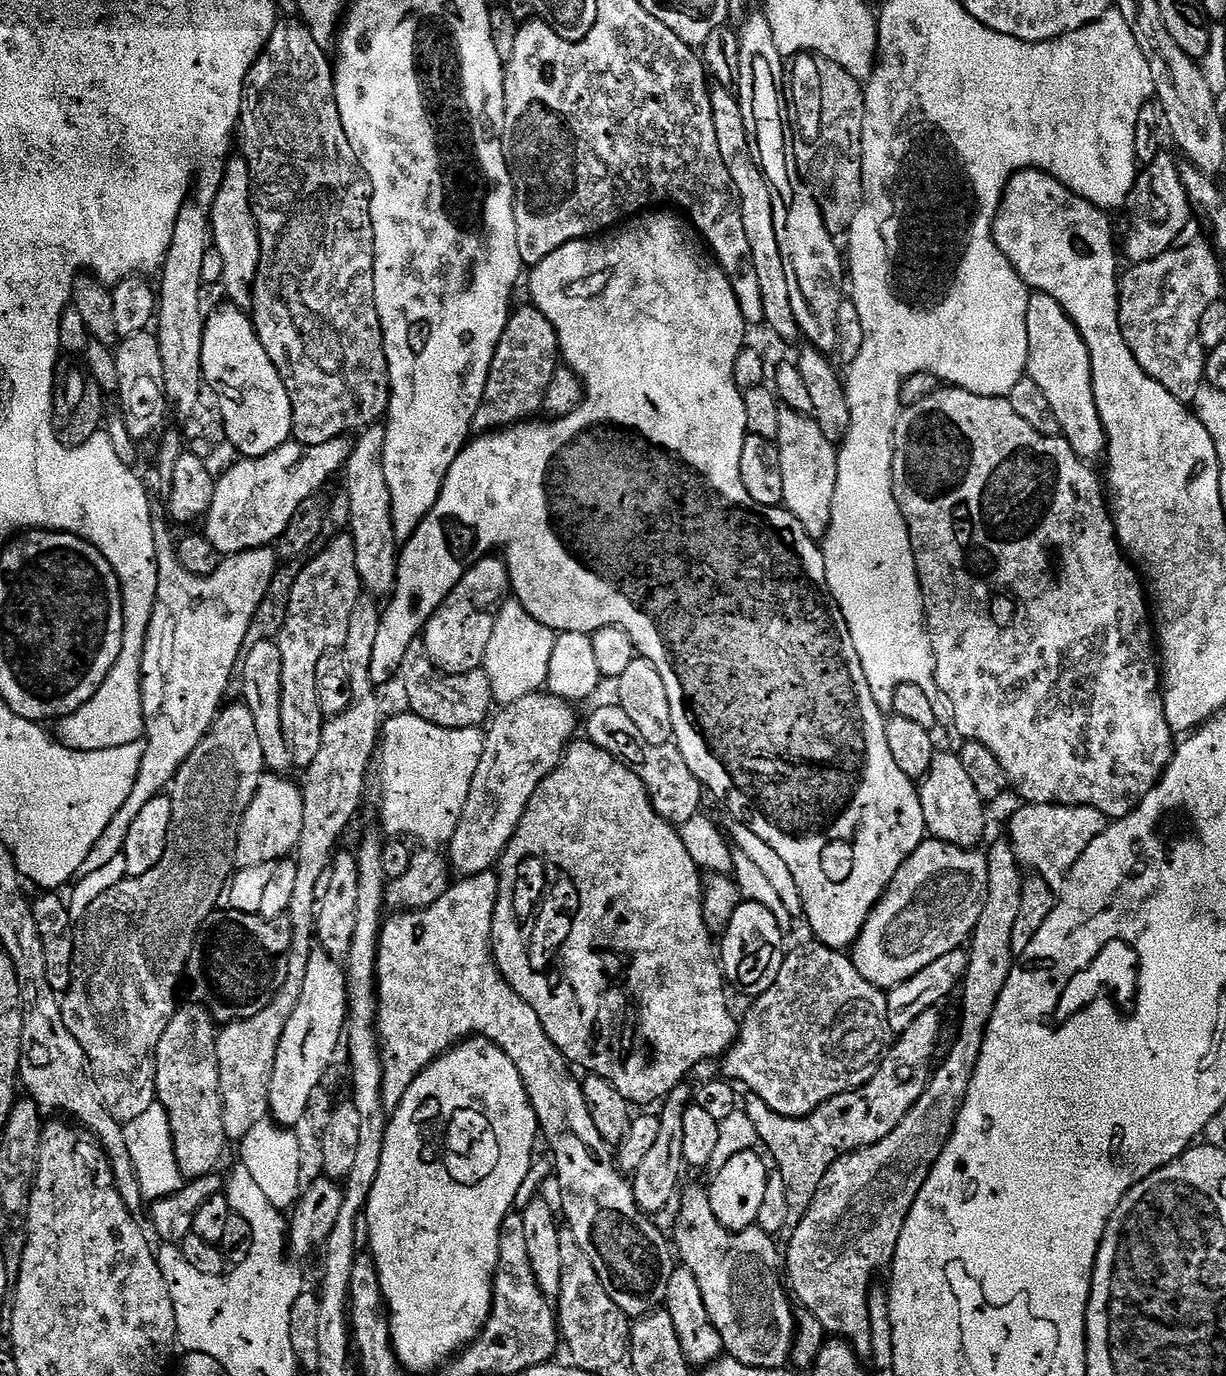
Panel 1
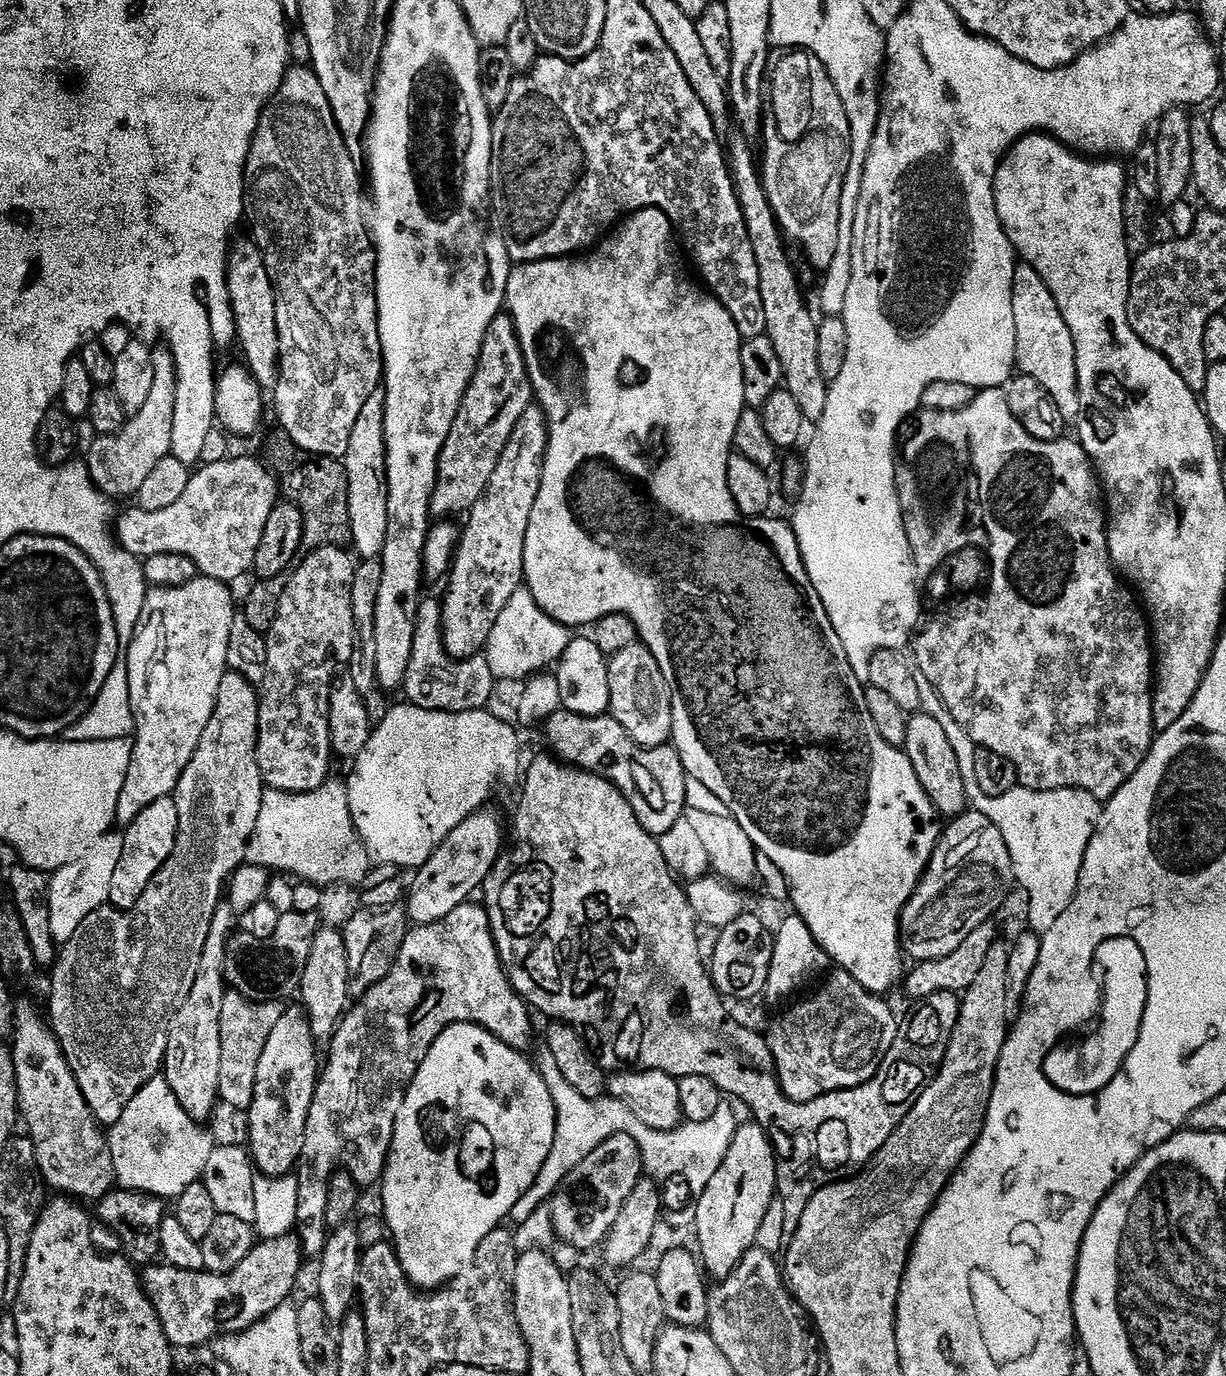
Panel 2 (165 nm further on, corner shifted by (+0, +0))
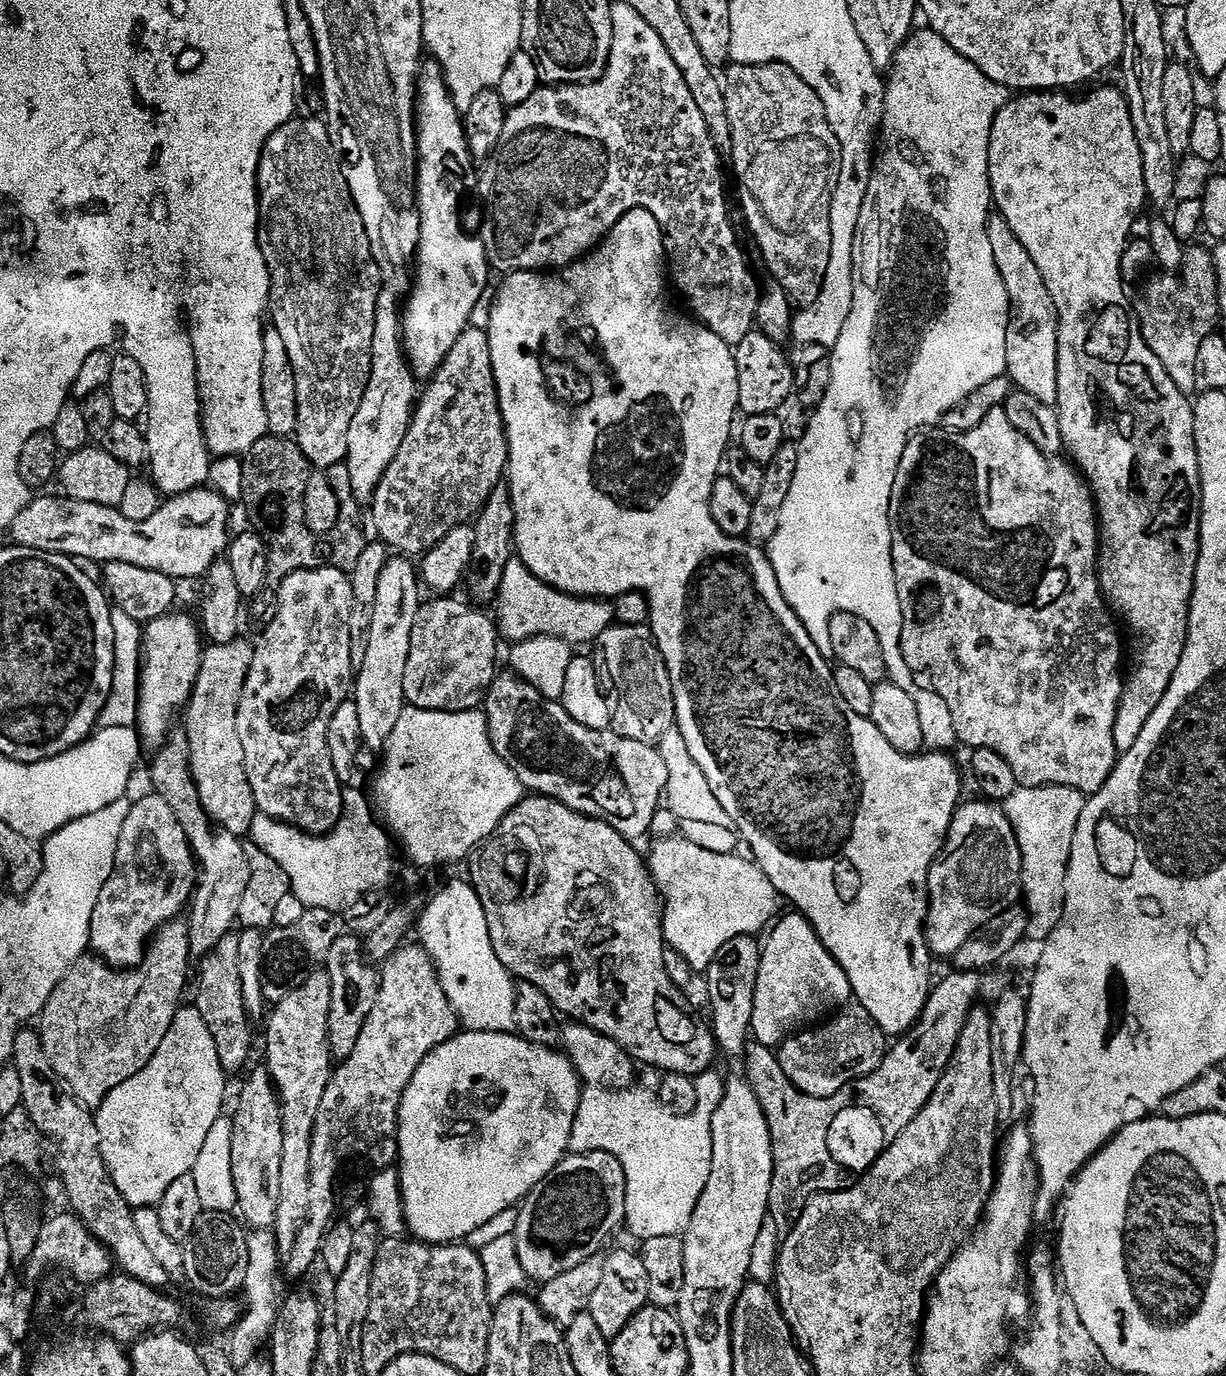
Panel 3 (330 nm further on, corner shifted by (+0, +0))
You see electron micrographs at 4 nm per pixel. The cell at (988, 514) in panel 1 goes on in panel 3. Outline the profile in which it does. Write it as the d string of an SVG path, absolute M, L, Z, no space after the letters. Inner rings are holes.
M1003 407L990 410L981 424L972 429L948 431L943 426L933 426L912 433L906 450L902 450L890 498L892 561L904 615L904 621L898 625L900 656L910 671L925 672L931 690L950 706L957 741L965 744L968 750L985 748L1002 754L1002 758L1010 762L1019 787L1041 788L1057 784L1091 794L1099 790L1116 769L1114 722L1126 683L1125 673L1120 673L1120 659L1123 656L1125 659L1126 652L1120 649L1121 629L1100 591L1098 513L1092 489L1083 475L1065 460L1038 450L1030 438L1010 426L1010 418L1006 418Z

